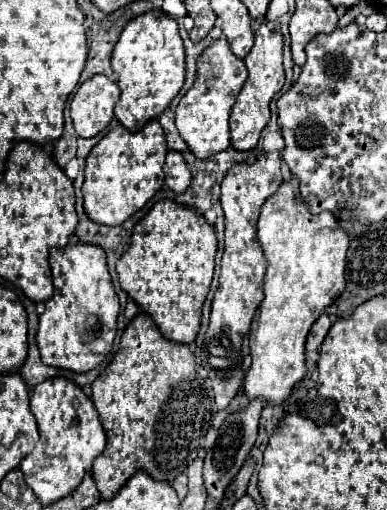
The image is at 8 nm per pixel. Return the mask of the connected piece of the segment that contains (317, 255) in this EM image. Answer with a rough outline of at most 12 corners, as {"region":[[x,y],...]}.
{"region":[[298,182],[262,206],[264,298],[248,402],[306,376],[312,324],[344,292],[348,236]]}

